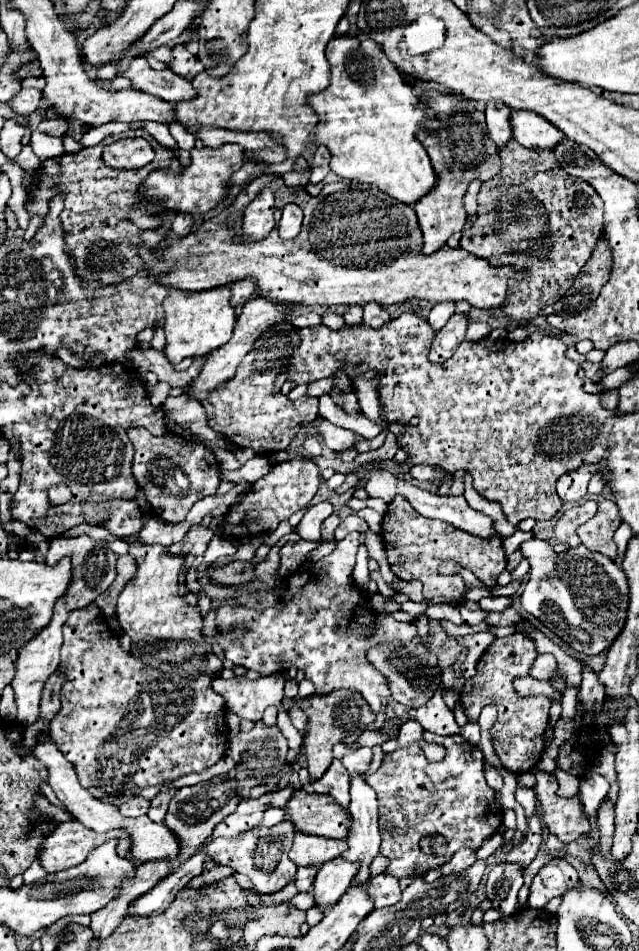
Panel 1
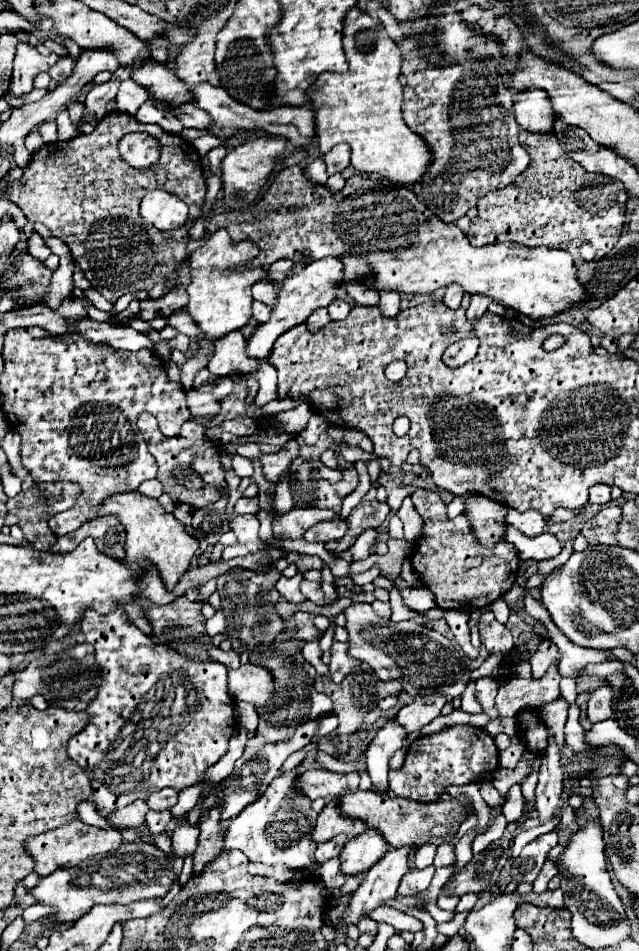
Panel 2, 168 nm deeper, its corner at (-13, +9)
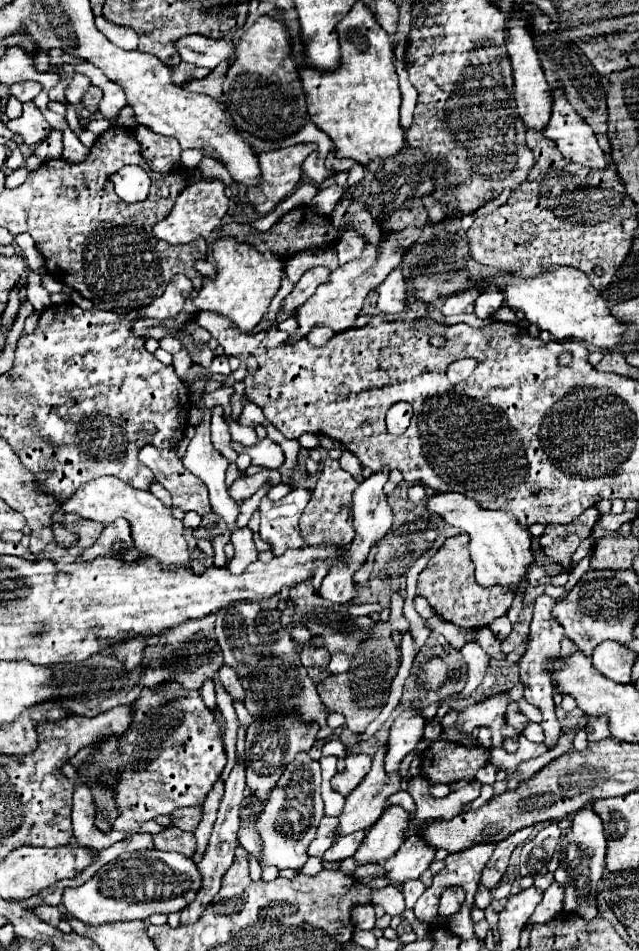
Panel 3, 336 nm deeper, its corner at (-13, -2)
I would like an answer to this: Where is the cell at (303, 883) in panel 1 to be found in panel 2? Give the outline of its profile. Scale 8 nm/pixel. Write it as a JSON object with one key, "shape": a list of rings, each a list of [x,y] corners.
{"shape":[[[341,834],[341,836],[337,836],[337,838],[331,838],[329,842],[319,844],[317,850],[315,850],[315,860],[317,860],[317,864],[321,864],[321,862],[325,862],[325,860],[329,860],[329,858],[339,856],[341,850],[343,850],[343,846],[345,846],[345,842],[347,842],[347,836]]]}

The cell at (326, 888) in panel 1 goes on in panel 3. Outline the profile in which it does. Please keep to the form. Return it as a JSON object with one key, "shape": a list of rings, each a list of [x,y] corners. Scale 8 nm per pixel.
{"shape":[[[397,805],[387,807],[379,821],[367,831],[363,843],[353,855],[353,861],[359,865],[385,863],[405,841],[405,837],[401,837],[401,833],[405,833],[405,825],[409,825],[409,813]]]}

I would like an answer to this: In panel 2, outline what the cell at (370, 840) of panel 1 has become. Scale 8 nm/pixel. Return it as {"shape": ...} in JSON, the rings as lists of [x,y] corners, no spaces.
{"shape":[[[391,720],[369,742],[365,756],[367,756],[367,770],[373,780],[375,792],[387,792],[389,758],[401,748],[405,738],[407,738],[407,732],[403,730],[403,726]]]}

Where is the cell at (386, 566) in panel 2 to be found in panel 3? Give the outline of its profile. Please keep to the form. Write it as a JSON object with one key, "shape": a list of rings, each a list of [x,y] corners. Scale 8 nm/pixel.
{"shape":[[[395,591],[391,593],[391,617],[389,623],[381,623],[377,627],[377,631],[363,641],[359,653],[355,655],[351,669],[347,673],[341,675],[329,675],[327,679],[317,683],[317,691],[321,695],[321,699],[325,701],[325,707],[331,711],[337,711],[345,717],[345,725],[353,731],[353,733],[363,733],[367,729],[367,725],[381,713],[383,705],[387,703],[389,697],[389,683],[391,679],[397,675],[399,669],[399,651],[391,639],[391,631],[409,631],[409,625],[401,613],[403,609],[403,599],[401,595]]]}

